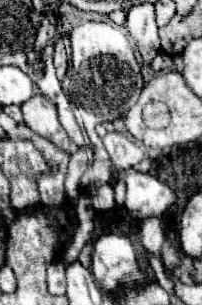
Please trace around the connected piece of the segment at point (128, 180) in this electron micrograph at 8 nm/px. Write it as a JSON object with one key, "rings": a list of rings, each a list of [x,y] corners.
{"rings":[[[127,169],[115,173],[115,179],[125,181],[124,207],[137,221],[143,221],[145,217],[161,217],[169,204],[175,202],[175,191],[150,173]]]}

